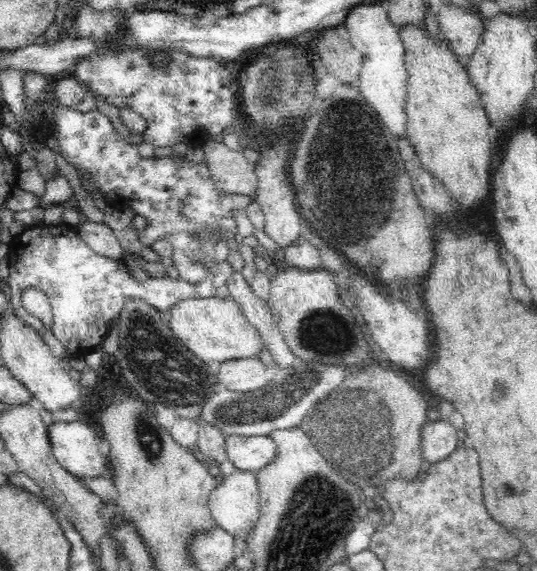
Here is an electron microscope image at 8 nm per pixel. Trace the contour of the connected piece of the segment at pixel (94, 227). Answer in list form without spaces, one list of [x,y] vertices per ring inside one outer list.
[[[91,221],[79,223],[76,226],[76,231],[94,252],[114,257],[118,261],[123,257],[123,248],[120,246],[112,229],[106,223],[94,223]]]

